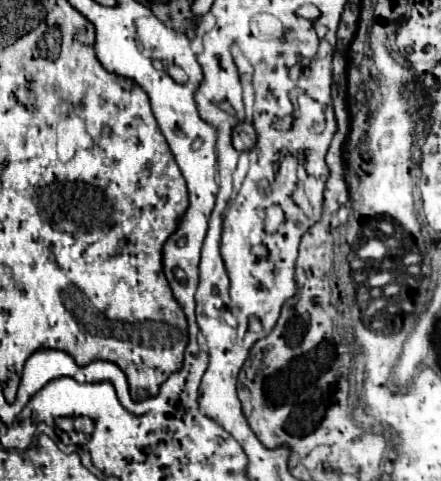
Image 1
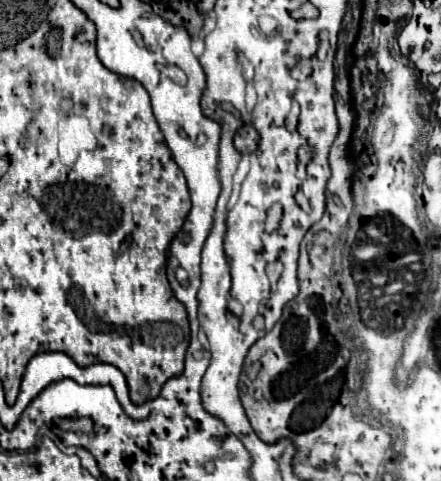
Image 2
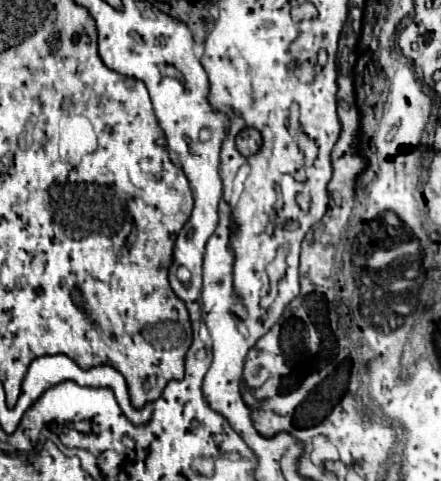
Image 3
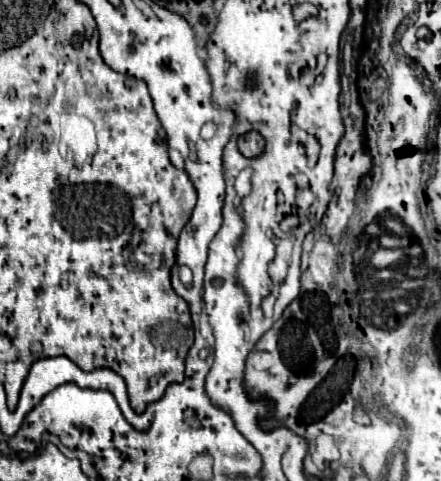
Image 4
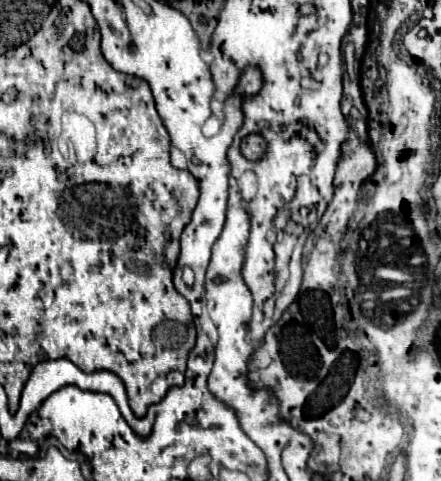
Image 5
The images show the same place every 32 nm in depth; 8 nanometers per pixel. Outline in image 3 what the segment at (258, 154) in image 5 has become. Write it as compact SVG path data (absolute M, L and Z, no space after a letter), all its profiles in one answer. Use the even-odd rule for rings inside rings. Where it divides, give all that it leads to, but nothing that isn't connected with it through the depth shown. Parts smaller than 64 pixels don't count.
M246 128L236 136L236 148L242 156L254 156L262 148L262 136L254 128Z

